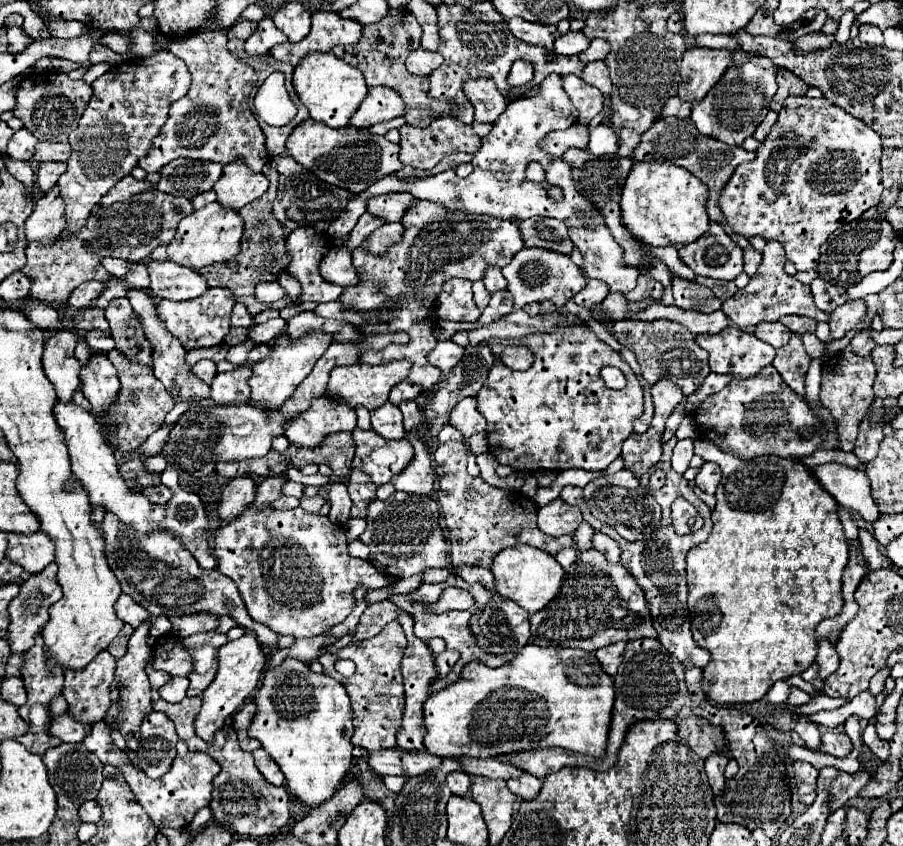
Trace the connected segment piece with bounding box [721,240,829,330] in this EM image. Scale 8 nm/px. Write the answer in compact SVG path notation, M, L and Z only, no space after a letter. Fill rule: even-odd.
M767 240L767 246L763 248L763 260L761 260L755 276L751 276L749 284L745 288L741 288L733 298L723 302L721 310L727 314L727 318L737 328L751 330L761 322L777 322L785 314L801 314L801 316L809 316L809 318L823 320L823 322L829 320L829 314L815 308L809 286L801 284L797 278L793 278L785 272L785 268L783 268L785 260L787 258L785 258L783 246L775 240Z

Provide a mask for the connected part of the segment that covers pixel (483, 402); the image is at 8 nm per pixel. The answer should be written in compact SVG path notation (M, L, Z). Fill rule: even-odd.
M589 326L537 332L523 338L489 338L487 344L497 358L489 370L487 384L483 384L483 390L477 396L477 410L487 420L489 452L499 460L499 464L507 464L517 472L563 472L569 468L605 470L615 458L619 458L623 442L633 432L633 422L643 412L643 388L621 354L613 352L603 340L599 340ZM509 344L533 350L535 362L527 372L515 372L501 362L499 352ZM603 366L619 368L627 378L627 386L623 390L607 388L601 378Z

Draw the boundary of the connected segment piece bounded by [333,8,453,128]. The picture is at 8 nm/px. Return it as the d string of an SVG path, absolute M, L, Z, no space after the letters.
M389 10L389 14L385 16L385 20L363 26L361 38L357 40L357 44L347 44L347 46L337 46L333 48L333 54L337 58L343 58L345 62L353 64L355 68L359 68L365 74L365 80L369 86L387 86L393 88L405 104L405 114L403 118L407 120L407 124L417 126L417 128L425 128L431 124L433 120L433 112L449 112L453 108L453 104L433 104L433 100L429 100L429 78L427 76L413 76L411 72L407 72L405 68L405 58L407 52L401 52L401 46L419 46L419 38L421 38L421 28L419 24L411 18L411 12L407 10Z

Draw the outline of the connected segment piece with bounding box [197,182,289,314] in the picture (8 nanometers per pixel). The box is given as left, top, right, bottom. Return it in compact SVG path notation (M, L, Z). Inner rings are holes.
M275 182L275 188L269 188L261 198L257 198L255 202L251 202L239 210L239 216L245 220L243 244L241 244L239 254L233 256L233 260L227 260L225 264L213 264L209 268L197 270L201 276L205 276L205 280L211 288L217 288L217 286L229 288L235 294L237 302L243 302L251 314L257 314L267 308L265 304L259 304L255 300L255 286L263 280L275 280L289 266L285 230L277 224L275 216L271 216L271 204L275 200L275 190L277 190L277 182Z

